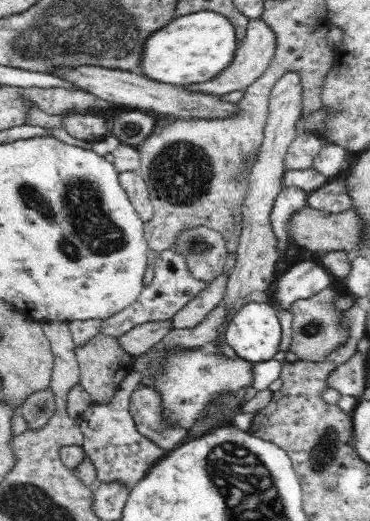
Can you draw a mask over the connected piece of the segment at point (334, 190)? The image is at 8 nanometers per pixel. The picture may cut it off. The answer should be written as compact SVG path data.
M344 180L328 182L320 186L320 189L309 192L307 204L328 213L345 212L350 210L350 205L352 205L352 198L348 193Z

